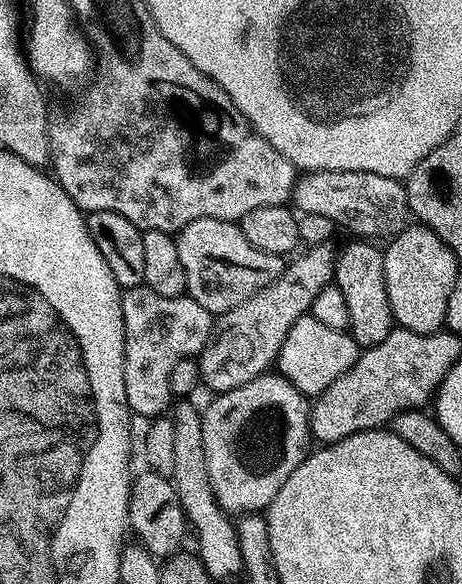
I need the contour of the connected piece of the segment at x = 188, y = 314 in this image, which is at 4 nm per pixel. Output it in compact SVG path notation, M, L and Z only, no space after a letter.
M140 286L122 293L121 314L125 334L125 398L127 407L137 416L159 418L172 407L169 374L177 362L198 357L210 344L213 313L186 294L165 298L157 290Z

